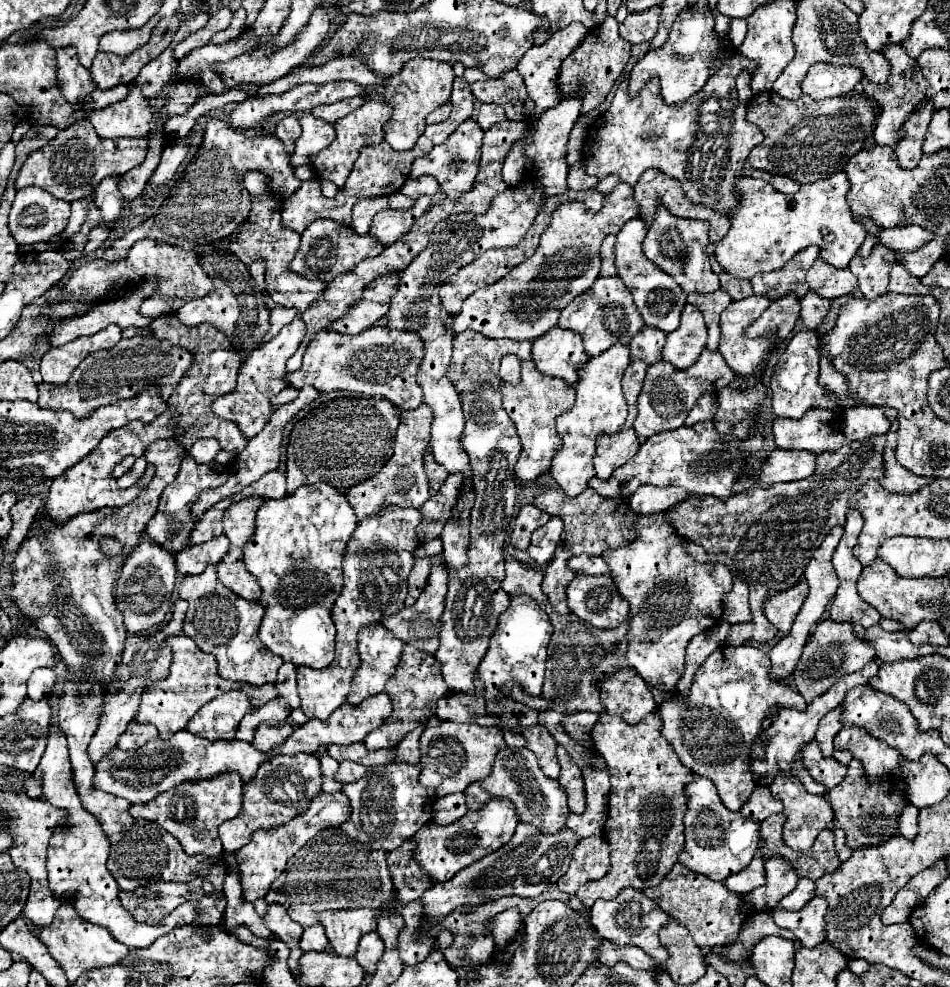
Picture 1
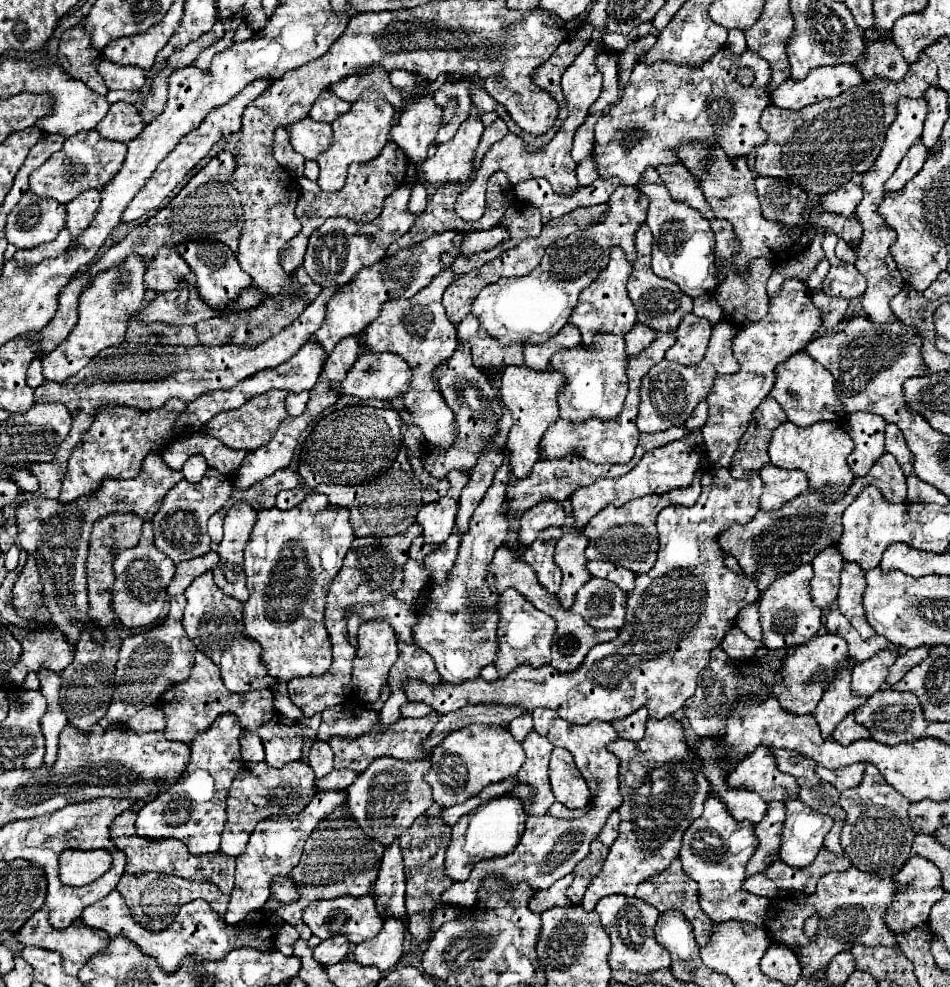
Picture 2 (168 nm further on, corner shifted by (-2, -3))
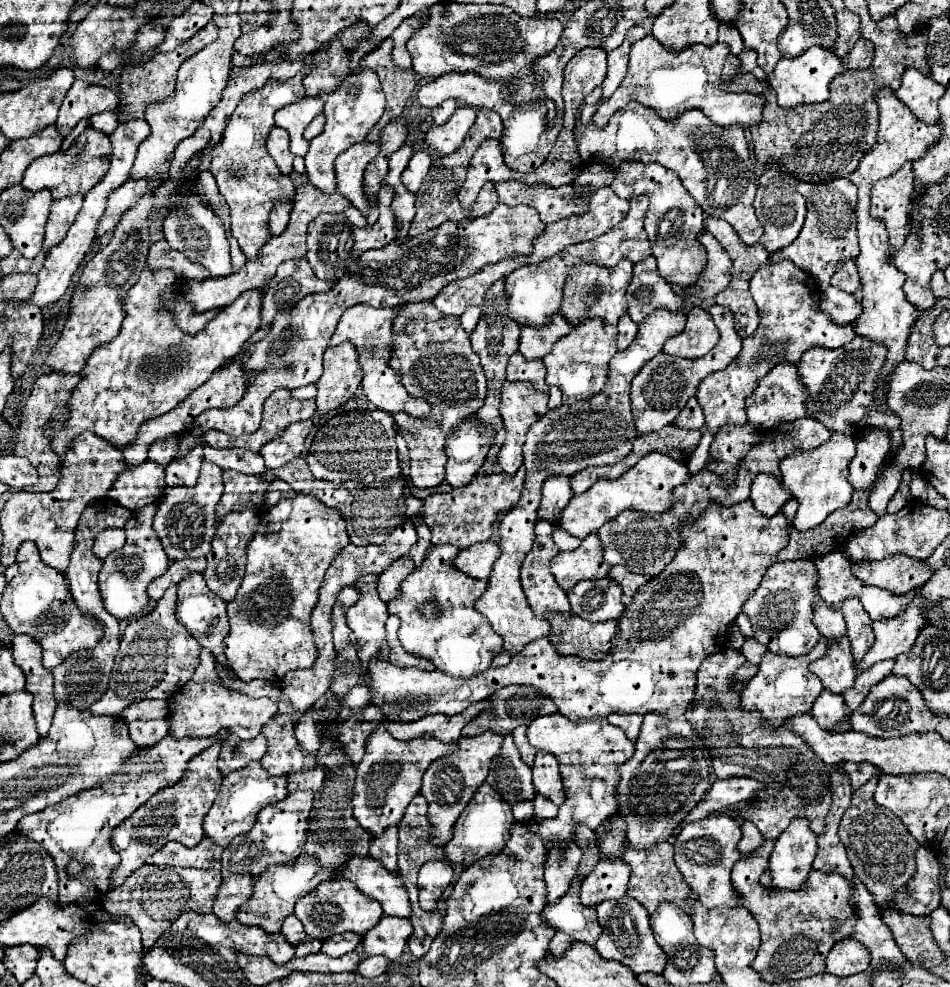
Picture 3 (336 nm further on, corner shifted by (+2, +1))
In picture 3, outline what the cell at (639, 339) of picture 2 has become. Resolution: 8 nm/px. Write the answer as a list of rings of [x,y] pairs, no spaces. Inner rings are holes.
[[[625,314],[625,316],[621,316],[621,320],[619,320],[619,324],[617,324],[617,330],[619,330],[617,346],[619,346],[619,350],[625,350],[625,348],[635,340],[639,326]]]

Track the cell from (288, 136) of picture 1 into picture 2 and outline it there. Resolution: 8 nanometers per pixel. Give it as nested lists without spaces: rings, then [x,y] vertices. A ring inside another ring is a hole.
[[[285,128],[275,130],[273,156],[275,156],[275,160],[277,160],[289,174],[293,174],[295,178],[301,178],[301,176],[303,176],[303,162],[305,162],[305,160],[291,148],[291,142],[289,142],[289,136],[287,136]]]

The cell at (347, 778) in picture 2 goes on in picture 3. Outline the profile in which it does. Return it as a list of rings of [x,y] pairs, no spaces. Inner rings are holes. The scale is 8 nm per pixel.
[[[315,766],[305,772],[295,772],[289,776],[289,790],[319,790],[321,784],[325,782],[327,768],[325,766]]]

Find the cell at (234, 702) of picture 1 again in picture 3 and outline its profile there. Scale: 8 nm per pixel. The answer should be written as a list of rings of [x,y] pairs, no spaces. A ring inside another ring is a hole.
[[[223,728],[223,730],[219,730],[219,734],[223,734],[223,738],[215,738],[215,742],[207,750],[203,750],[201,754],[197,754],[189,760],[191,768],[185,772],[185,776],[179,782],[159,790],[149,802],[145,802],[139,810],[135,810],[135,814],[131,818],[127,818],[127,822],[121,822],[115,828],[111,846],[115,846],[115,850],[119,850],[121,864],[117,866],[115,874],[111,874],[111,886],[121,886],[123,880],[127,878],[127,874],[131,874],[139,866],[143,866],[147,862],[147,858],[153,852],[157,852],[161,846],[165,846],[169,840],[181,842],[187,848],[193,848],[203,840],[203,836],[205,836],[203,818],[207,816],[207,810],[211,808],[213,800],[217,798],[221,782],[223,782],[223,774],[221,774],[217,762],[219,762],[221,746],[229,738],[229,732],[227,732],[227,728]]]

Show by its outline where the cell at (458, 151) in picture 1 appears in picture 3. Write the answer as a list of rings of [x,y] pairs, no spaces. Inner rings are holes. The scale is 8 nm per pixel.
[[[459,108],[447,120],[445,126],[431,126],[425,132],[425,146],[429,148],[429,152],[435,152],[437,156],[457,152],[463,146],[465,136],[473,126],[473,122],[475,122],[475,108]]]

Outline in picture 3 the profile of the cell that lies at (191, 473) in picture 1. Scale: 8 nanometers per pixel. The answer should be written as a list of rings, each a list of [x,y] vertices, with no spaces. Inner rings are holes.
[[[203,464],[199,482],[193,488],[187,486],[173,486],[163,490],[163,498],[157,504],[157,514],[153,520],[153,530],[159,534],[165,554],[169,560],[183,560],[183,558],[199,558],[207,556],[211,550],[211,538],[215,534],[215,506],[223,494],[221,482],[221,468],[215,464]]]

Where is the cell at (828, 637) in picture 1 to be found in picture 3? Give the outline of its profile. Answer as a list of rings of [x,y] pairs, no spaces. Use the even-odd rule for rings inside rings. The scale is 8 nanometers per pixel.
[[[819,638],[817,646],[805,656],[779,656],[765,652],[763,662],[759,664],[759,672],[749,680],[741,694],[741,706],[749,710],[761,710],[763,718],[767,718],[773,726],[783,726],[791,714],[809,712],[815,698],[823,692],[823,684],[809,670],[809,664],[817,658],[823,658],[827,654],[827,648],[827,640]]]

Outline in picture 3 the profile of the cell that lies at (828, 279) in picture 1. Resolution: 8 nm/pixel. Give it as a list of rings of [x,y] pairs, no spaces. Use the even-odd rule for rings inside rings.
[[[843,260],[837,264],[837,270],[831,278],[831,286],[853,294],[859,288],[859,274],[853,260]]]

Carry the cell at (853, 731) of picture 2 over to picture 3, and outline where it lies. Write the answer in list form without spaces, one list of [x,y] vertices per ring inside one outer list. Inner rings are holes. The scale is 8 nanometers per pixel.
[[[823,690],[823,694],[819,694],[811,712],[815,714],[819,726],[823,726],[823,730],[829,730],[829,732],[833,732],[837,726],[845,724],[845,720],[851,716],[851,710],[845,704],[845,698],[841,694],[831,694],[827,690]]]

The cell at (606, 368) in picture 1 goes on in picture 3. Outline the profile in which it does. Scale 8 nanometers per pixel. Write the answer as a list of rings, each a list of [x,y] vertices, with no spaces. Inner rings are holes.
[[[587,320],[583,326],[571,330],[555,342],[553,350],[543,358],[547,366],[547,384],[557,386],[563,392],[563,404],[573,404],[577,400],[589,400],[599,394],[609,380],[609,360],[617,352],[617,328],[603,320]]]

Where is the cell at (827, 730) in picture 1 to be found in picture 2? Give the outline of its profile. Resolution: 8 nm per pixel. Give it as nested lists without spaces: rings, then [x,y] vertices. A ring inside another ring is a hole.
[[[847,660],[847,664],[843,664],[837,670],[837,676],[833,678],[831,686],[825,690],[819,706],[815,708],[813,716],[817,718],[819,726],[821,726],[821,734],[823,738],[829,738],[835,730],[835,726],[855,708],[863,706],[863,702],[867,698],[859,698],[857,694],[851,694],[851,670],[853,670],[853,662]]]

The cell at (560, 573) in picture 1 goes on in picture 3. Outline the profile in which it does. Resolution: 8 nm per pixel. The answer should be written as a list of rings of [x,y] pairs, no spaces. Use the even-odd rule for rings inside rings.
[[[597,534],[583,538],[581,546],[571,552],[559,552],[551,560],[551,572],[557,584],[569,592],[577,582],[591,578],[605,578],[609,564],[603,562],[603,550],[599,546]]]

